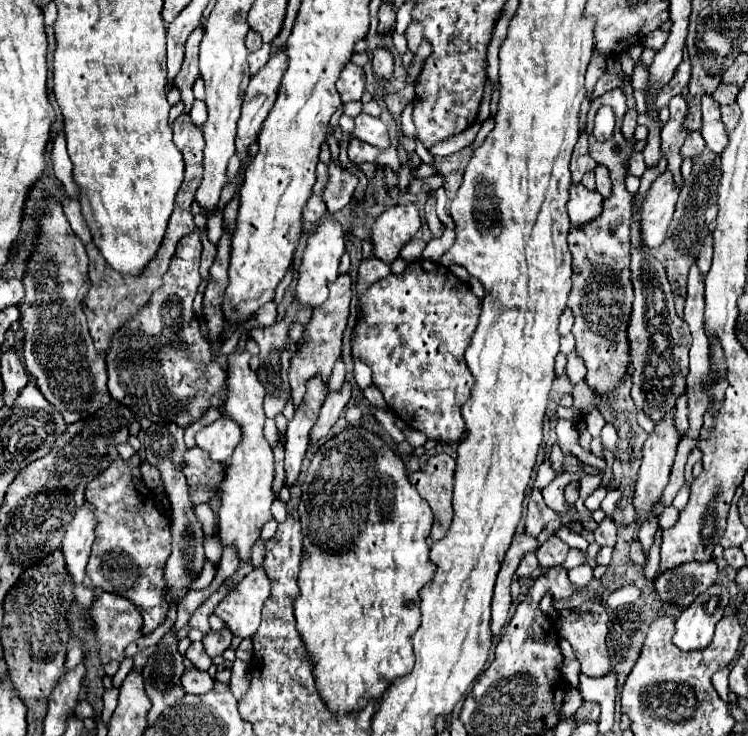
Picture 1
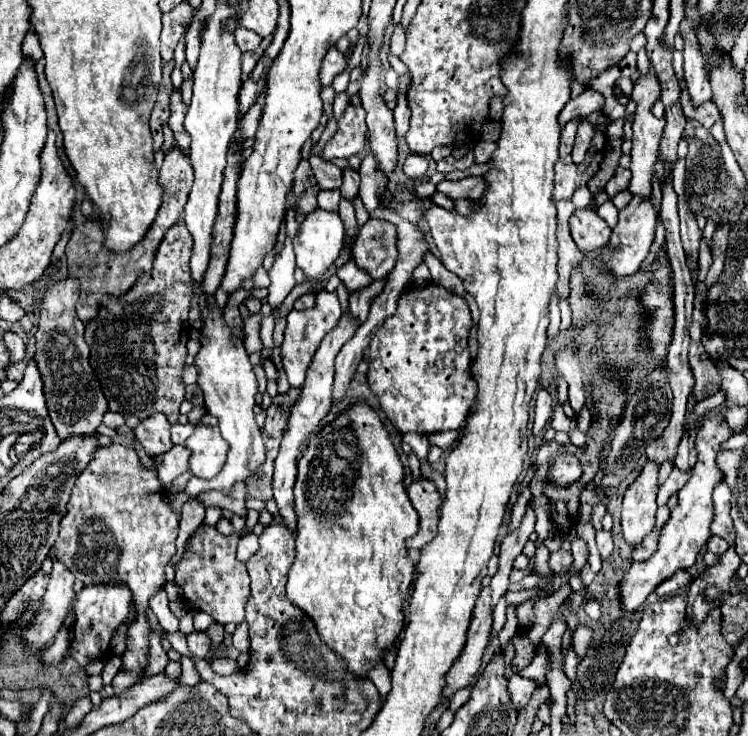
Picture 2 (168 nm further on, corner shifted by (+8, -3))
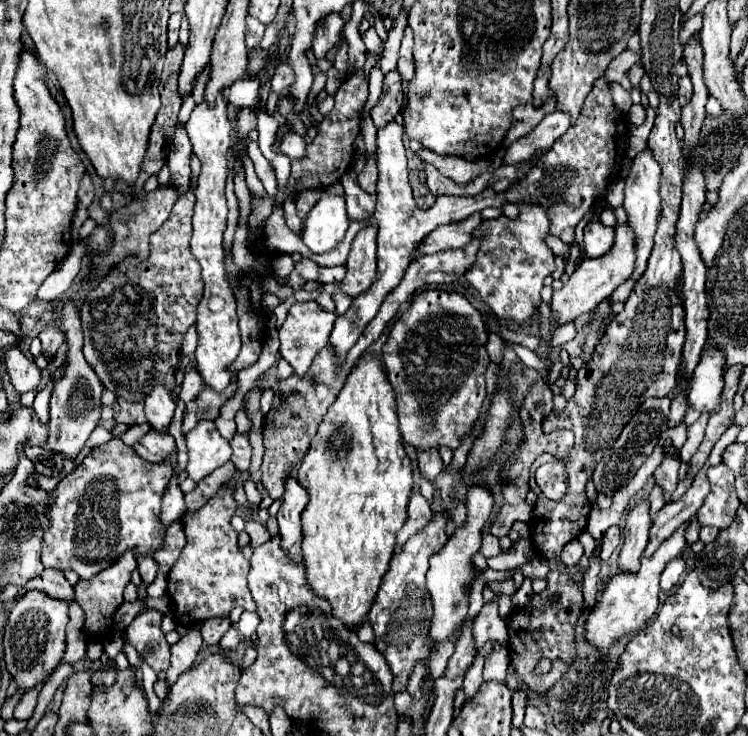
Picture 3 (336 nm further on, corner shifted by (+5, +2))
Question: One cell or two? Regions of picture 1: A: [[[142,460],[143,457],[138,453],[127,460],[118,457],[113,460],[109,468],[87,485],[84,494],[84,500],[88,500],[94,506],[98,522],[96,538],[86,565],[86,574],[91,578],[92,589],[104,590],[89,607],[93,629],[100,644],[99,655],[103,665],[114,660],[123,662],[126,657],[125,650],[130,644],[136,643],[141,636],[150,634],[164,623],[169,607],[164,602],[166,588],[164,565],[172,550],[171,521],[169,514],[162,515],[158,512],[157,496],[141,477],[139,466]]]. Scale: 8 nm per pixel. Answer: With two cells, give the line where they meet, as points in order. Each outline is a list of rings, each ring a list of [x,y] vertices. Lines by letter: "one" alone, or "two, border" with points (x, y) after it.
A: two, border (104, 591), (120, 594), (136, 608), (141, 617), (141, 631), (143, 635)

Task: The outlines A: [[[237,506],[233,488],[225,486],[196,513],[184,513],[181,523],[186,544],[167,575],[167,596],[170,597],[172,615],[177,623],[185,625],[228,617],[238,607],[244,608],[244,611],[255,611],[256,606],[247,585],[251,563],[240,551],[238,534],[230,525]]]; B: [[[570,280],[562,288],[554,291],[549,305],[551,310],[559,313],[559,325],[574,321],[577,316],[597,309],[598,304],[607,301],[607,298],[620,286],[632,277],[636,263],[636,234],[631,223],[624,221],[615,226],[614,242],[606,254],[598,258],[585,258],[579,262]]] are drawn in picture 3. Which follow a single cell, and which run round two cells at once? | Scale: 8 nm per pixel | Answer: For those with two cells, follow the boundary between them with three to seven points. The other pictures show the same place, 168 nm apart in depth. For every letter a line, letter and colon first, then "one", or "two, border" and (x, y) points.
A: one
B: one

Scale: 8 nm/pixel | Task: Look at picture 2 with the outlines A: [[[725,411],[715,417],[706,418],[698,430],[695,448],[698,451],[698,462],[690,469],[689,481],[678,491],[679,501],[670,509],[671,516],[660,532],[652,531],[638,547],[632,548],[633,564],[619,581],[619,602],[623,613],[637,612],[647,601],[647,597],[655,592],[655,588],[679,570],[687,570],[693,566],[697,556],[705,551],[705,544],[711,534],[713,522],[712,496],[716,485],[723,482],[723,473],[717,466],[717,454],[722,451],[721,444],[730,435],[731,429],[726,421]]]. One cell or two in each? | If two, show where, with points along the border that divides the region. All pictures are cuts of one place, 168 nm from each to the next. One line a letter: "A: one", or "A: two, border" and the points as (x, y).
A: two, border (660, 532), (656, 551), (646, 560), (634, 562)

